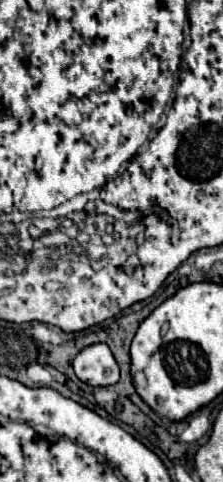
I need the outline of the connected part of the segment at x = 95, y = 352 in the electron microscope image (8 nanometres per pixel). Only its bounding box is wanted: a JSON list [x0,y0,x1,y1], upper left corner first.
[72,343,120,387]

